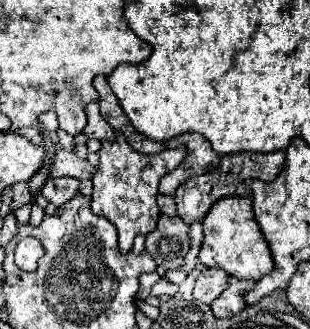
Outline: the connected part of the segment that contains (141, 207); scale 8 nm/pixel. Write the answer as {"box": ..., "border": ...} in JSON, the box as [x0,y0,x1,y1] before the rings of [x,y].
{"box":[92,134,184,252],"border":[[[122,134],[116,136],[114,142],[102,142],[100,148],[100,164],[92,178],[92,212],[108,218],[118,230],[118,246],[122,252],[130,252],[136,234],[148,234],[156,228],[160,208],[156,204],[158,182],[164,174],[172,172],[184,158],[182,150],[162,150],[160,154],[144,156],[128,146]]]}

